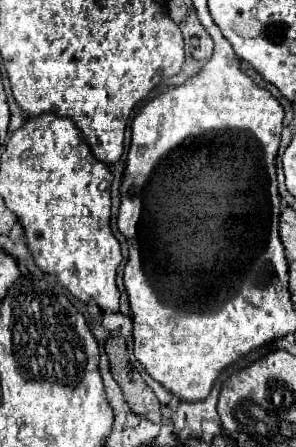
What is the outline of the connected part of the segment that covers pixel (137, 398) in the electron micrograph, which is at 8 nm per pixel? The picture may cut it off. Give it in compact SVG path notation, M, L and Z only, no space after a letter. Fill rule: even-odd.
M112 335L106 341L106 355L110 361L112 375L120 385L126 403L132 413L150 419L152 423L162 423L162 405L154 391L144 383L138 369L128 359L126 339L122 335Z

